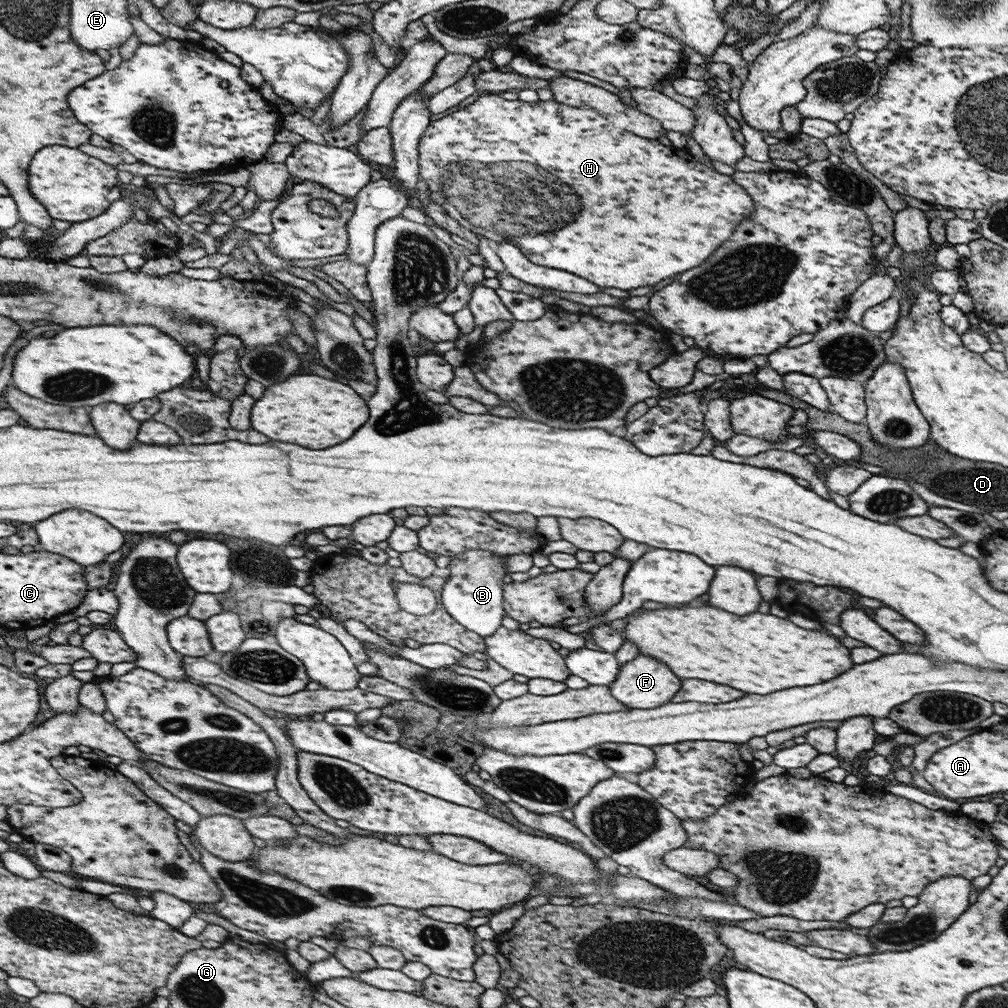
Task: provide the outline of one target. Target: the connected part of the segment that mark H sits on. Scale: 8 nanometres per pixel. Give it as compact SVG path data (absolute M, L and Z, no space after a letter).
M498 93L482 94L464 109L432 121L423 132L418 144L419 176L427 182L430 198L440 204L464 228L471 230L476 235L480 234L480 236L494 240L496 243L505 240L515 241L534 264L578 274L602 288L634 290L634 288L642 288L642 286L650 286L650 284L654 286L666 278L672 278L676 274L682 274L690 268L700 266L706 258L710 258L714 254L716 248L720 248L722 242L726 242L732 236L736 227L755 209L752 197L743 186L733 181L732 176L722 174L714 167L702 164L694 158L689 150L676 148L669 144L664 146L659 140L648 140L647 137L640 137L633 132L614 126L607 117L600 116L596 111L574 108L554 100L528 103L519 99L506 100Z

